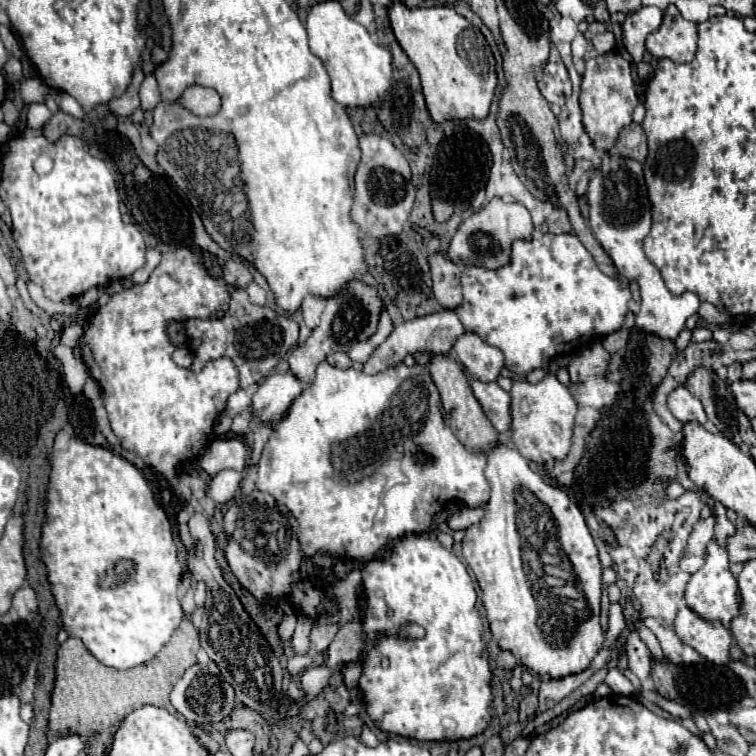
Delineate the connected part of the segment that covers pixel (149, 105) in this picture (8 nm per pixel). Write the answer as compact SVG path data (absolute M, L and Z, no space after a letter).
M149 74L149 76L145 76L145 80L141 84L141 108L143 110L153 110L157 102L159 102L157 82L155 82L153 74Z

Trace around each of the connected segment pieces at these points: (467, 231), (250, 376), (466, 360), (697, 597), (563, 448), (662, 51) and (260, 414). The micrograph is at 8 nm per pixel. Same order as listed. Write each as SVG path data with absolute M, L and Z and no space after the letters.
M493 198L487 206L483 206L479 212L469 216L455 232L451 246L449 246L449 258L453 262L461 262L463 266L475 264L483 268L501 268L509 262L511 256L511 244L517 238L531 240L533 224L529 210L519 202L505 202L501 198Z
M243 288L231 290L231 304L223 318L187 320L185 328L191 338L191 352L195 354L191 370L199 372L207 364L207 360L229 356L239 368L241 388L261 382L275 368L275 364L297 344L299 338L299 326L293 318L253 304Z
M465 332L457 338L451 354L465 366L465 372L481 382L495 382L503 370L503 354L483 342L475 332Z
M715 538L707 544L705 572L699 572L699 574L691 576L691 580L685 588L685 602L693 612L703 616L705 620L721 620L725 626L729 626L729 622L737 616L737 610L739 610L737 580L729 572L729 560L727 560L725 548L719 546Z
M545 376L537 384L529 384L525 380L513 382L511 388L511 442L513 446L533 462L543 464L543 454L553 456L555 460L563 460L571 446L571 430L573 430L573 418L577 412L577 402L573 394L553 376Z
M677 6L665 10L665 20L657 32L647 36L647 50L655 58L669 58L673 62L691 62L697 52L697 24L681 16Z
M275 372L267 376L259 384L251 400L255 420L261 422L279 420L281 416L285 416L293 398L297 398L301 392L303 392L303 384L291 372Z

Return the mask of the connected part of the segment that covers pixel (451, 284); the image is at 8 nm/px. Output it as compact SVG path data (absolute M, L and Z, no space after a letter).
M435 254L429 260L433 294L445 308L457 308L461 304L461 268L453 264L445 254Z

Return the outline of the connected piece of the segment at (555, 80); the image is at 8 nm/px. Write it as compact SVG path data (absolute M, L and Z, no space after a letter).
M547 62L539 80L539 90L551 104L565 106L571 96L571 80L563 62Z

